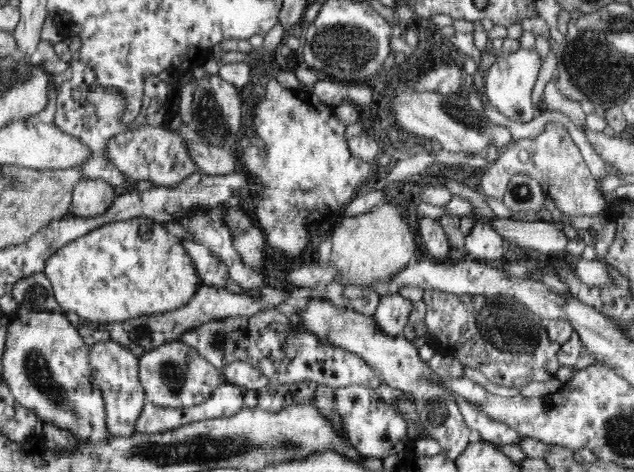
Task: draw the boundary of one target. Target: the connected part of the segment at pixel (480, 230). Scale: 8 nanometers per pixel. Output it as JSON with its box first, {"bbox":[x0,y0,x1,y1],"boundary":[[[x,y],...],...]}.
{"bbox":[464,220,505,261],"boundary":[[[479,220],[465,236],[464,247],[472,257],[497,261],[505,254],[503,240],[504,237],[489,222]]]}

